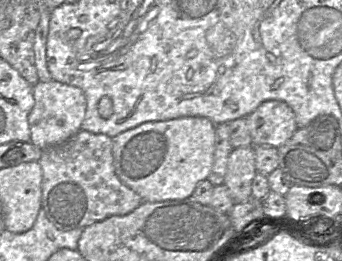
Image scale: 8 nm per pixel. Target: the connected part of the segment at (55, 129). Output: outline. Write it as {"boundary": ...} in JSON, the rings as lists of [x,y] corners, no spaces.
{"boundary":[[[55,80],[39,81],[33,86],[33,95],[35,104],[28,115],[32,144],[45,150],[66,142],[81,130],[87,102],[84,92],[79,87]]]}

